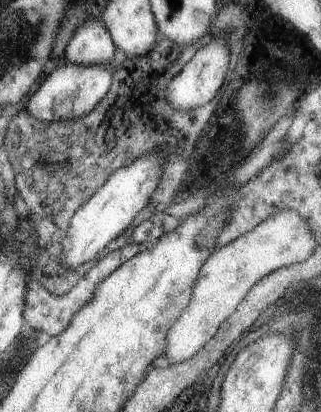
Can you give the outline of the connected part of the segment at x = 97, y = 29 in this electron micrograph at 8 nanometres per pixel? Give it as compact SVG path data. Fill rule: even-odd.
M89 17L75 29L67 43L67 62L73 65L97 65L111 63L115 57L112 34L97 17Z

